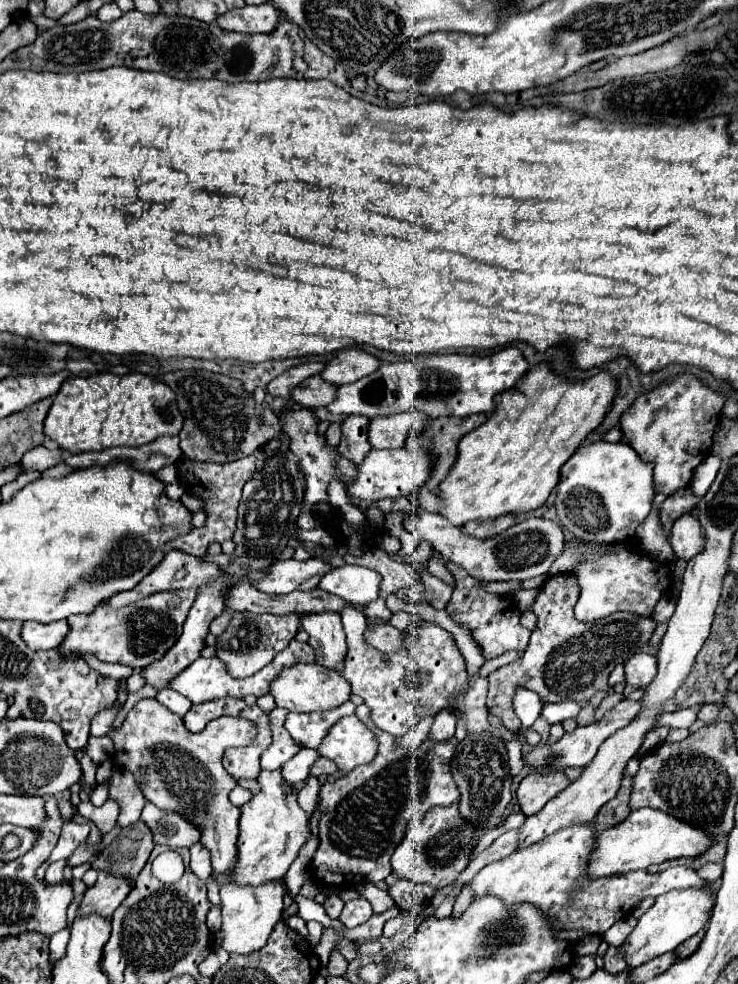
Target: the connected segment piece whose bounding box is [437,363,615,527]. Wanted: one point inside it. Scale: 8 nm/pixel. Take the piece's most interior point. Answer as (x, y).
(510, 464)

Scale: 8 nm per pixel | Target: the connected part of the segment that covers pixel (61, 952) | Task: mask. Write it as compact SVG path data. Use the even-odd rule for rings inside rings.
M69 927L62 929L61 933L55 933L55 935L53 935L53 937L50 938L49 963L51 963L51 965L55 965L55 963L57 963L57 961L59 961L59 959L61 959L65 955L69 940L70 940L70 928Z

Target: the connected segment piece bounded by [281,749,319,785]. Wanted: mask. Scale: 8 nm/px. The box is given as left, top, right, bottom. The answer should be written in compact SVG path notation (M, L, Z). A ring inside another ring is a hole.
M301 749L293 759L289 759L283 767L281 767L281 773L283 773L283 779L287 783L299 783L299 781L305 781L307 775L309 775L309 769L311 765L315 763L315 759L319 757L317 749Z

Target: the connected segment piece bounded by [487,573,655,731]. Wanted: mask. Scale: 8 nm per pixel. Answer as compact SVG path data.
M563 573L563 575L553 575L549 577L541 589L537 591L537 597L531 605L531 611L537 615L537 625L531 633L531 641L527 651L515 659L513 663L499 667L497 671L493 671L487 679L489 679L489 695L487 695L487 709L501 719L503 725L512 731L519 731L521 722L513 709L513 697L517 687L525 687L539 695L545 703L561 703L565 699L573 699L581 705L581 713L577 717L577 723L583 727L587 723L593 723L593 713L595 709L589 705L589 699L595 691L607 691L607 677L613 671L615 665L627 661L633 653L637 653L641 647L645 647L655 631L655 621L653 619L645 619L645 617L637 617L631 613L613 613L605 619L593 621L593 623L581 623L575 619L573 615L573 607L577 603L579 597L579 585L577 585L577 577L573 577L573 573Z

